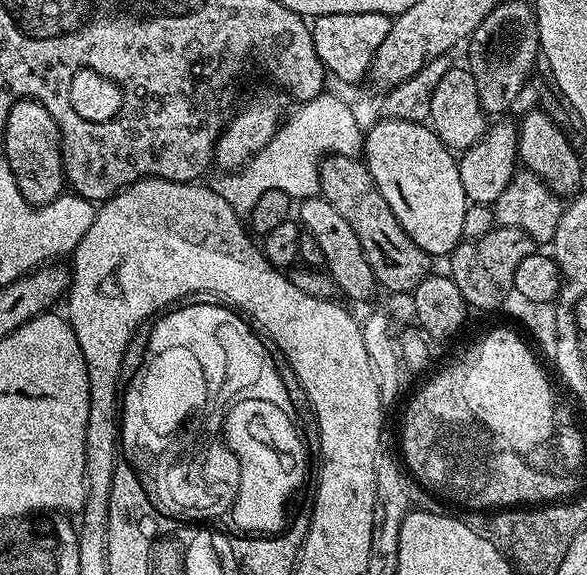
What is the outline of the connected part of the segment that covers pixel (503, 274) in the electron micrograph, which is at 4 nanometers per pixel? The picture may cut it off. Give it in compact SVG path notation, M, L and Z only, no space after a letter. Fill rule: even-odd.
M497 226L487 236L458 242L451 261L453 282L463 292L466 303L477 310L497 310L513 290L515 271L527 256L536 253L537 243L522 229Z

